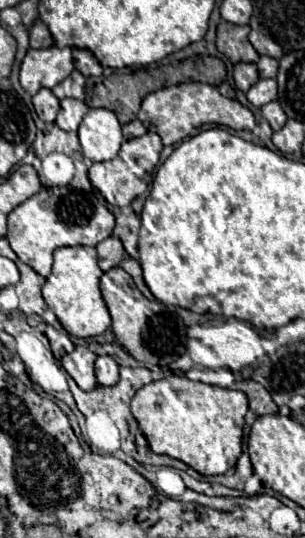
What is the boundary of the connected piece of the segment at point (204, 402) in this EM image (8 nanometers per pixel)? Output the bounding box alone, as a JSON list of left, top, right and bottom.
[132,376,248,476]

